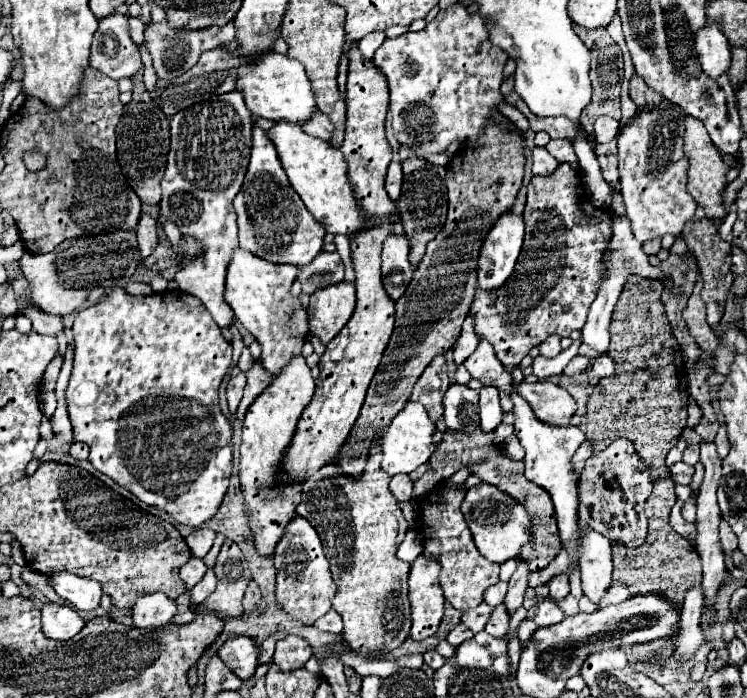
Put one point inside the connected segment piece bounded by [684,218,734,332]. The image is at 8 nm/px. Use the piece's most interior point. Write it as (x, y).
(713, 254)

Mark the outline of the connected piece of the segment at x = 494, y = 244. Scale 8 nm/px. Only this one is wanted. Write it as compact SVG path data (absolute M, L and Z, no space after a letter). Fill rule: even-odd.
M504 212L490 232L486 234L480 250L478 260L478 286L484 290L492 290L502 286L518 260L518 254L522 250L526 224L522 220L522 214Z

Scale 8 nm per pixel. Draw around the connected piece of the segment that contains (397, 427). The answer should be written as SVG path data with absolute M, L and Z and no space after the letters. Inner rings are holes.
M408 402L404 410L392 420L392 424L382 434L382 470L390 476L396 476L400 472L410 474L418 466L426 464L430 456L434 454L436 446L432 440L432 434L436 432L436 424L430 420L428 412L418 402Z

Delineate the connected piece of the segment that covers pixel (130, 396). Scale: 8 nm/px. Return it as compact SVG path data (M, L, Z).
M112 288L112 294L108 294L104 302L98 302L78 312L74 320L74 344L76 344L76 354L74 354L72 376L66 388L66 406L68 406L72 430L74 430L74 440L90 446L88 460L92 462L92 466L98 472L112 478L116 484L128 488L142 502L168 512L184 526L196 528L208 522L222 504L222 498L228 490L230 470L232 470L232 426L228 424L228 420L224 418L218 406L220 382L232 366L232 346L224 340L220 328L214 324L206 306L196 296L190 296L180 290L166 290L150 296L130 296L124 292L124 288Z

